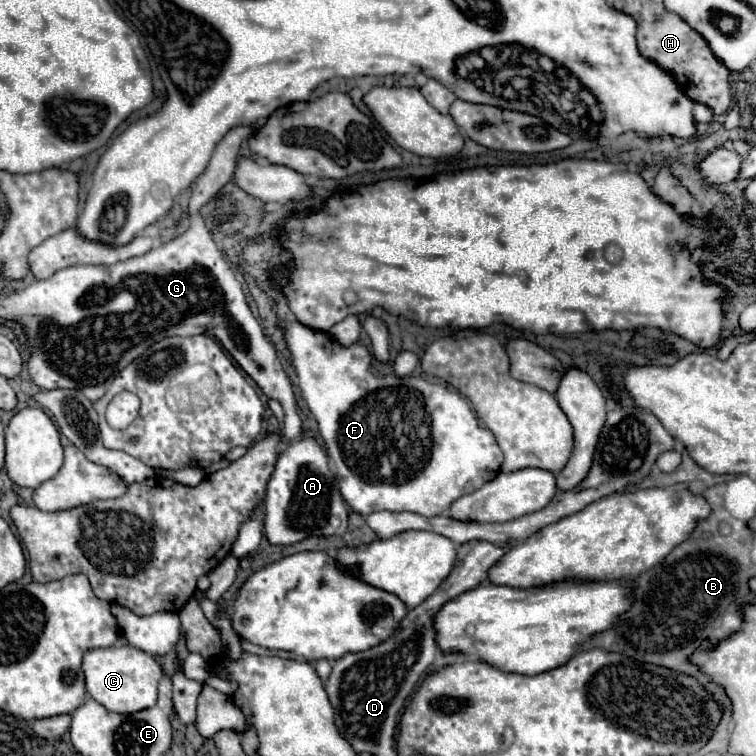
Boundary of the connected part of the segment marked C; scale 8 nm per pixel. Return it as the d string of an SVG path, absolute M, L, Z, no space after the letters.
M131 645L87 651L83 657L83 673L87 693L113 713L137 713L153 707L157 701L157 685L163 677L161 665L149 653Z

